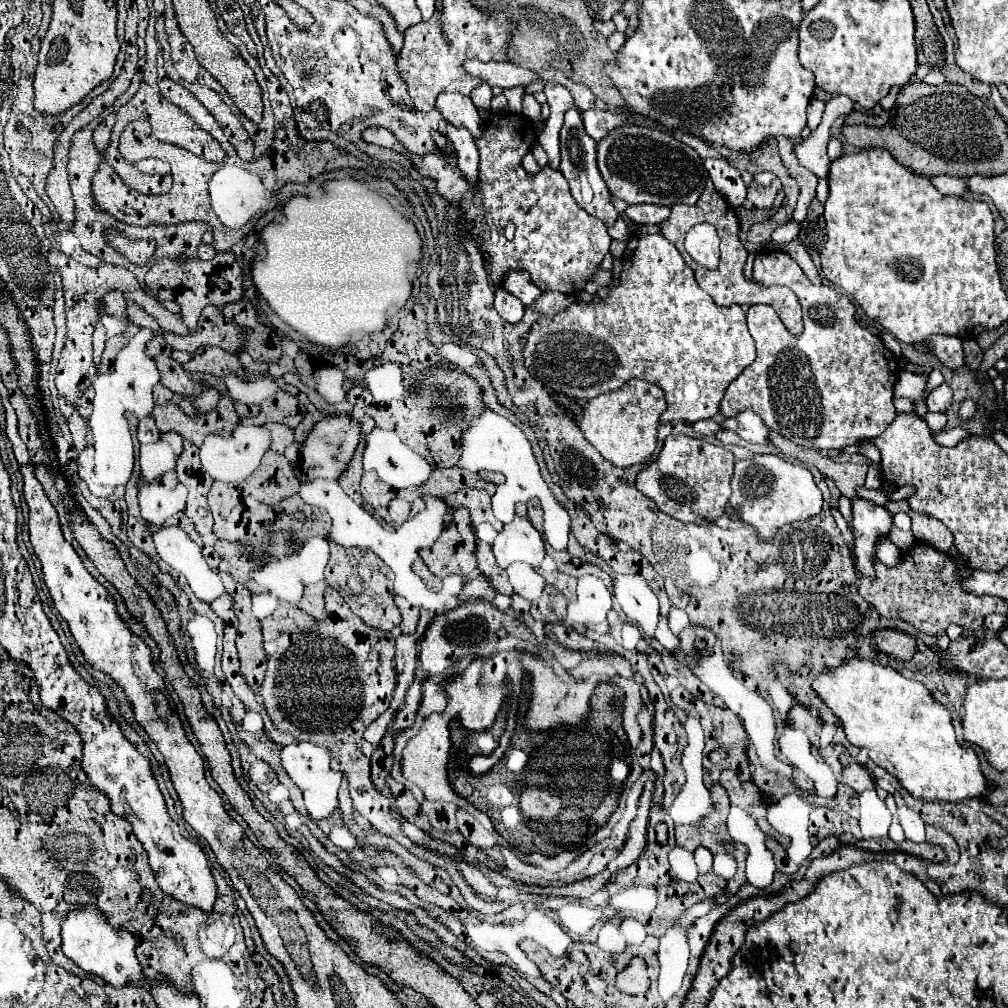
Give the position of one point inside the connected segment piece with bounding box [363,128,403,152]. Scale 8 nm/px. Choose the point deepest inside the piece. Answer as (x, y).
(380, 136)

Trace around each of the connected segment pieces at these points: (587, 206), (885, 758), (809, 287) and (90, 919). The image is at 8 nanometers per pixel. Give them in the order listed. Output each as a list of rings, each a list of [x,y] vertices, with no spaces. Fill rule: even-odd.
[[[569,110],[565,114],[565,124],[561,128],[561,166],[559,166],[559,170],[567,178],[571,194],[577,200],[577,204],[585,212],[589,212],[589,214],[597,216],[599,220],[603,220],[611,238],[615,238],[615,240],[627,240],[627,224],[615,212],[615,208],[611,204],[611,192],[609,192],[609,188],[607,188],[607,184],[605,184],[599,168],[597,168],[597,142],[593,142],[587,136],[587,132],[583,128],[581,114],[577,110]]]
[[[847,660],[839,668],[827,670],[827,674],[821,674],[813,682],[815,692],[819,698],[837,714],[841,720],[847,740],[859,748],[869,750],[869,758],[885,768],[891,776],[899,778],[903,788],[907,788],[915,798],[927,800],[927,802],[963,802],[963,800],[975,800],[985,798],[991,790],[995,790],[995,784],[983,774],[981,762],[977,754],[971,748],[963,748],[957,738],[951,724],[951,712],[937,702],[931,692],[915,680],[903,678],[897,670],[889,666],[881,666],[871,660]]]
[[[783,250],[759,252],[755,258],[753,278],[757,284],[785,284],[797,294],[803,308],[803,332],[793,336],[769,305],[751,306],[747,312],[747,326],[757,344],[757,360],[727,386],[721,400],[721,414],[725,418],[733,418],[743,410],[753,410],[773,432],[787,436],[799,446],[815,450],[843,448],[861,438],[881,436],[895,418],[893,386],[899,376],[899,360],[892,352],[885,350],[877,336],[859,326],[853,302],[835,288],[811,284],[799,264]]]
[[[71,904],[71,912],[67,912],[61,924],[61,948],[65,956],[85,972],[97,974],[117,988],[127,982],[145,984],[141,966],[135,958],[135,936],[125,928],[113,928],[109,918],[95,904]]]

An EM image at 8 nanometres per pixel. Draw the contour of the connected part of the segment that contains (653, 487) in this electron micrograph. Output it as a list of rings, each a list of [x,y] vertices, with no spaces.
[[[685,434],[669,436],[657,462],[649,464],[637,476],[637,488],[647,498],[651,498],[661,512],[689,524],[711,524],[725,514],[731,496],[731,476],[733,476],[735,456],[723,446],[709,444],[701,438],[691,438]]]

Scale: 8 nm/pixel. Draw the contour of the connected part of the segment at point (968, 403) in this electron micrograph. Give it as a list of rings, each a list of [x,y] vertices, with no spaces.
[[[963,400],[963,402],[961,402],[961,408],[959,408],[959,418],[961,418],[961,422],[973,420],[973,418],[975,418],[975,412],[977,412],[975,400]]]

